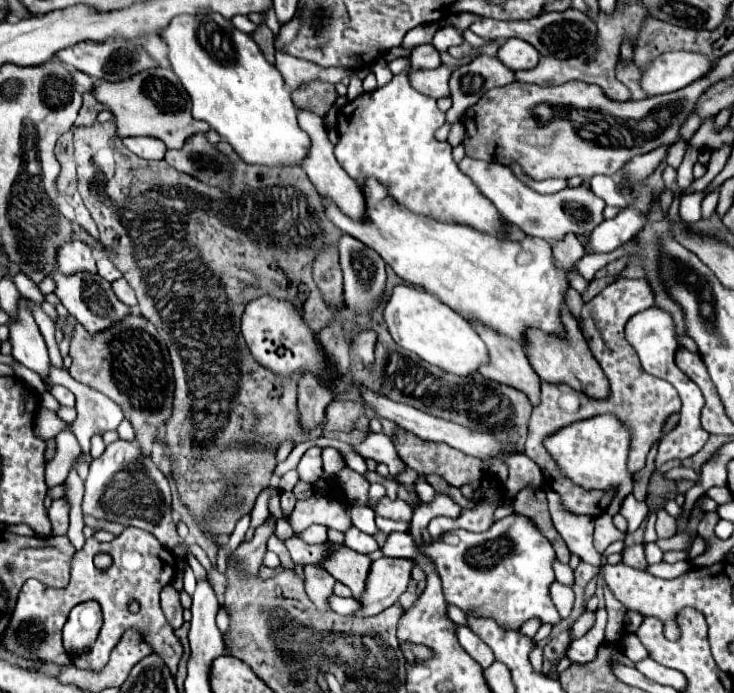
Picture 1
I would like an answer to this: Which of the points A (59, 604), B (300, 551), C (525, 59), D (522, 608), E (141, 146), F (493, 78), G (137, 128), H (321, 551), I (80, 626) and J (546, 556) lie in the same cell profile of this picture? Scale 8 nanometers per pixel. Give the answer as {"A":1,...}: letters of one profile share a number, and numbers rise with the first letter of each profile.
{"A":1,"B":2,"C":3,"D":4,"E":5,"F":6,"G":7,"H":2,"I":8,"J":4}

